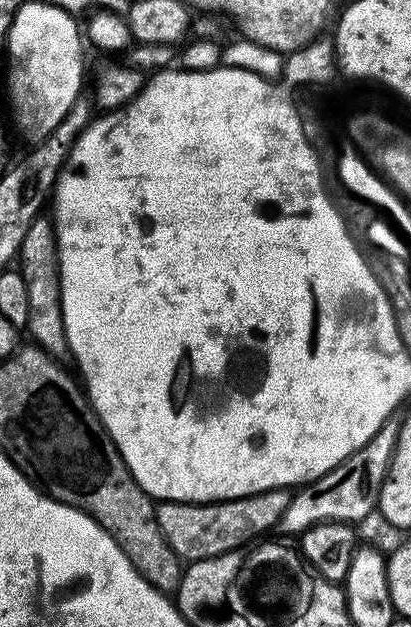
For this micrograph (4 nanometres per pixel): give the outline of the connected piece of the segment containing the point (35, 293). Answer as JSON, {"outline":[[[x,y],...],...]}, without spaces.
{"outline":[[[40,216],[33,220],[33,224],[29,224],[29,232],[25,232],[25,240],[21,240],[19,245],[17,269],[25,280],[25,293],[29,296],[29,316],[25,330],[31,333],[30,341],[54,358],[61,358],[63,354],[65,356],[67,333],[61,308],[59,254],[55,249],[55,228],[50,217]]]}

